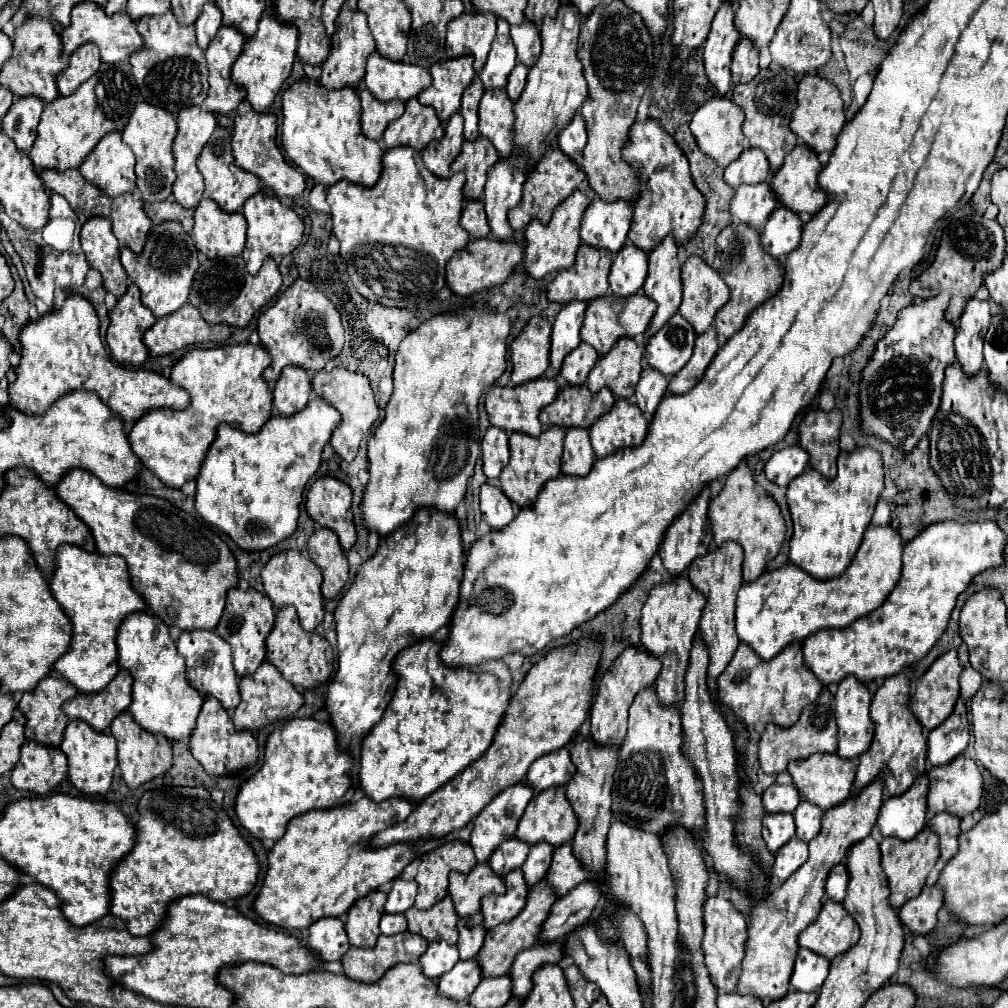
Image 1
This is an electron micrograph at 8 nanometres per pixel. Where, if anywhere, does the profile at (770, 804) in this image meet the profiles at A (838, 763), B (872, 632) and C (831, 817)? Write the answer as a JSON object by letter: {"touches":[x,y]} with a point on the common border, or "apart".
{"A":{"touches":[797,790]},"B":"apart","C":"apart"}

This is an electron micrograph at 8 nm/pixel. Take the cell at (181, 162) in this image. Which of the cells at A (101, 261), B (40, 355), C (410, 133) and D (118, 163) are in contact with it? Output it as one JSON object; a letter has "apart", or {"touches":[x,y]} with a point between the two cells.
{"A":"apart","B":"apart","C":"apart","D":"apart"}

